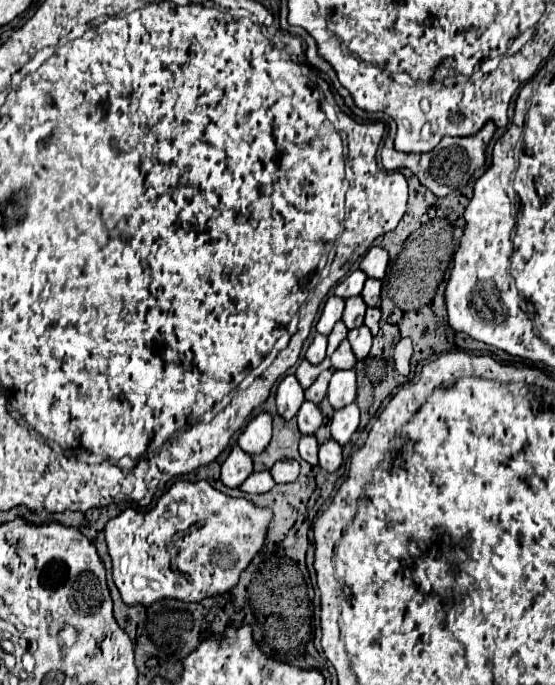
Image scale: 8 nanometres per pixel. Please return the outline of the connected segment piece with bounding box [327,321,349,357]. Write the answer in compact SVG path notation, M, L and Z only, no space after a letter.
M343 321L335 323L333 331L329 333L329 347L327 347L327 355L329 355L329 357L331 357L331 355L333 355L333 351L339 347L339 343L341 343L343 339L347 339L347 333L349 333L349 329L345 327L345 323L343 323Z

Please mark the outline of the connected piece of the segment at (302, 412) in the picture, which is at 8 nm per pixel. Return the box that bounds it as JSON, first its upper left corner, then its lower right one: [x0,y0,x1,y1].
[297,401,323,435]

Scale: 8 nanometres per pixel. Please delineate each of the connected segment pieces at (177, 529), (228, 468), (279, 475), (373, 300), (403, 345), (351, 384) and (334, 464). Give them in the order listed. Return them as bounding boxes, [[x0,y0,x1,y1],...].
[[105,481,273,605],[221,445,253,487],[271,459,301,483],[363,279,381,307],[395,337,413,377],[327,369,357,409],[319,439,343,473]]

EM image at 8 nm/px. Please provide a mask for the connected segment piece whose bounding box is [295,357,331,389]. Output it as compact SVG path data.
M327 357L323 363L319 363L319 365L313 365L313 363L309 363L307 359L303 359L303 361L301 361L301 365L297 367L295 375L297 375L299 383L307 389L307 387L311 387L311 385L313 385L313 381L317 379L317 375L319 375L325 367L329 367L329 365L331 365L331 363L329 363L329 357Z

